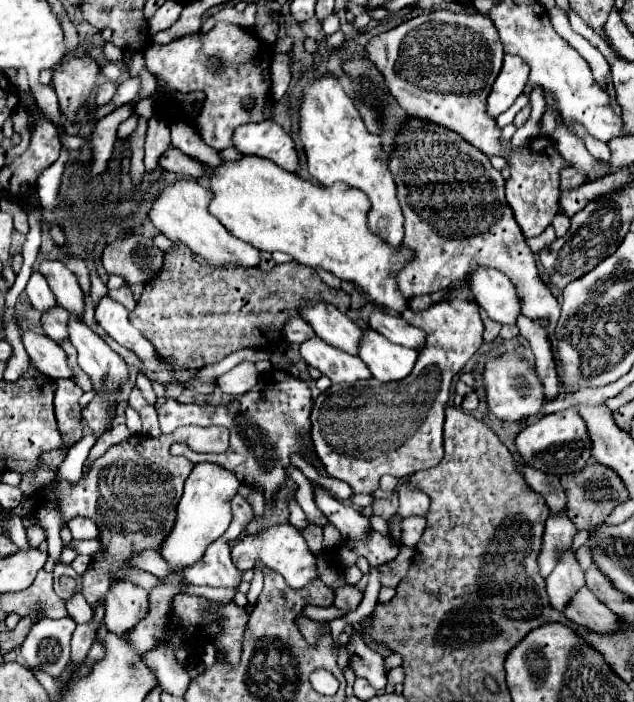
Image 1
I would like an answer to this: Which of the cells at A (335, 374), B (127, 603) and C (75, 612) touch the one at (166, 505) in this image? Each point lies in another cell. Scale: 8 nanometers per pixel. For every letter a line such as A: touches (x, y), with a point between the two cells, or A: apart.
A: apart
B: touches (107, 591)
C: touches (85, 599)

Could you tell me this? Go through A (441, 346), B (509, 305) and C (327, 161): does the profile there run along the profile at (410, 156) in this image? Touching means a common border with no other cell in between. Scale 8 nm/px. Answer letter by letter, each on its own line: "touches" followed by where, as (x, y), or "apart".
A: touches (456, 283)
B: touches (505, 276)
C: touches (397, 197)

